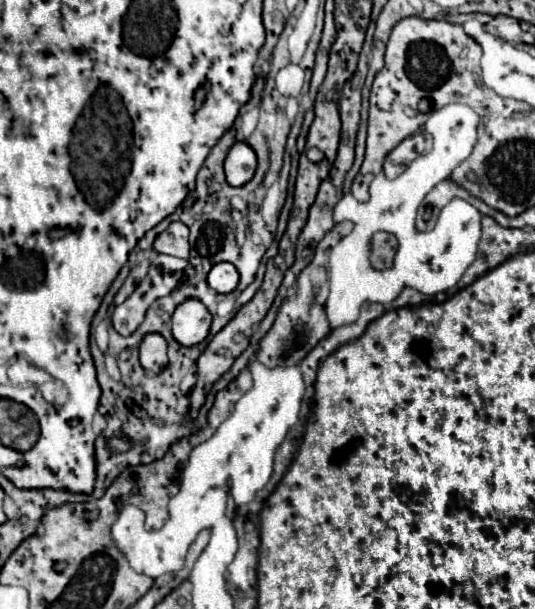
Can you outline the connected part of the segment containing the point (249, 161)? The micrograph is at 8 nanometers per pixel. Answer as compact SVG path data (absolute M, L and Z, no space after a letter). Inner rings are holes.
M239 141L229 149L225 159L225 177L229 185L233 187L245 185L253 177L255 167L257 167L257 157L247 143Z

